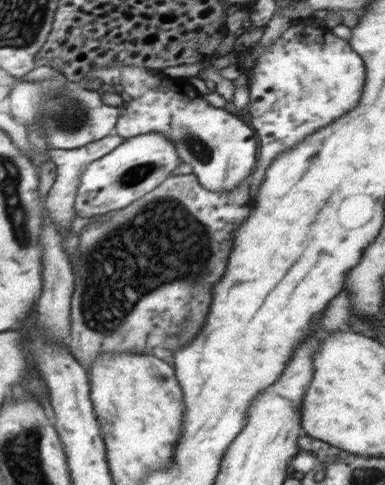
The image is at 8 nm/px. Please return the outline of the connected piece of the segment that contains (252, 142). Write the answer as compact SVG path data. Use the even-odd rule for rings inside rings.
M132 68L132 70L138 70L142 74L146 74L146 82L150 84L158 84L158 88L154 88L154 92L150 92L150 100L152 104L148 104L146 108L154 108L160 112L160 108L168 108L168 114L144 114L144 106L140 106L140 100L132 100L128 102L128 108L120 108L120 118L118 118L118 126L116 126L116 134L128 138L138 136L139 134L146 134L146 132L158 132L164 133L165 137L168 137L175 144L178 156L182 158L182 162L191 164L193 173L197 176L200 184L211 190L212 192L225 192L225 190L234 190L237 186L240 186L250 173L256 167L256 150L259 148L259 141L256 132L252 127L248 126L248 123L242 121L241 116L237 116L232 112L227 112L226 109L219 109L212 106L204 97L194 96L192 98L192 92L196 94L195 88L188 88L188 92L180 92L180 85L188 84L188 79L185 78L166 78L166 76L158 76L158 72L154 70L146 70L146 68Z

